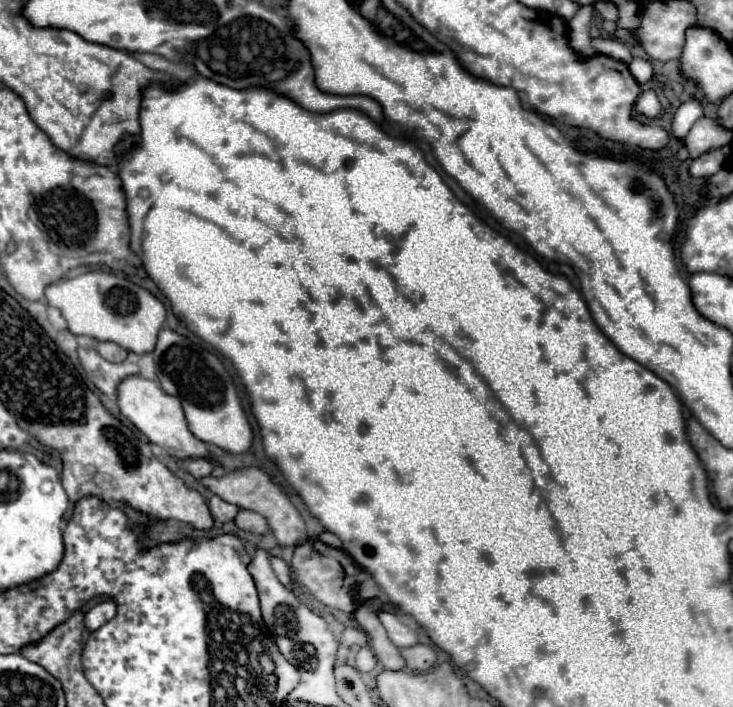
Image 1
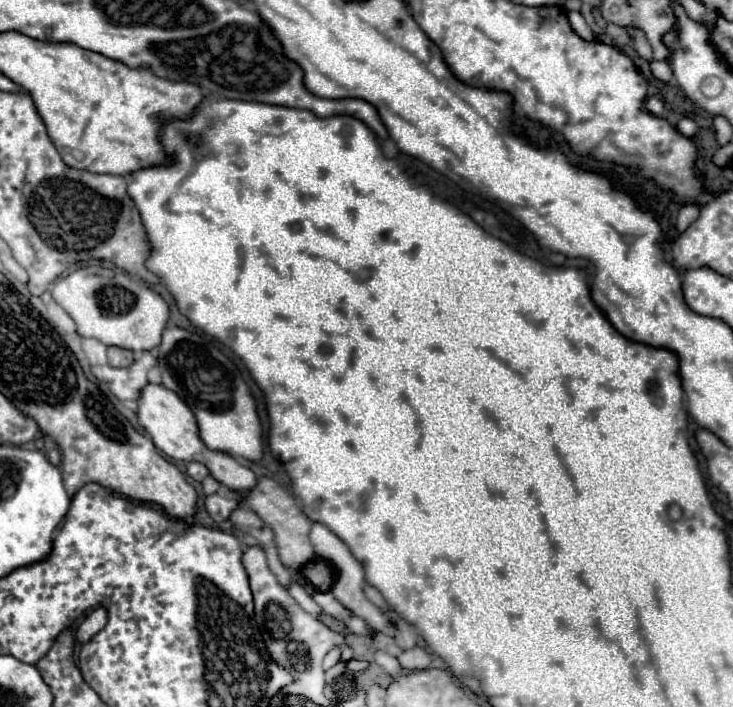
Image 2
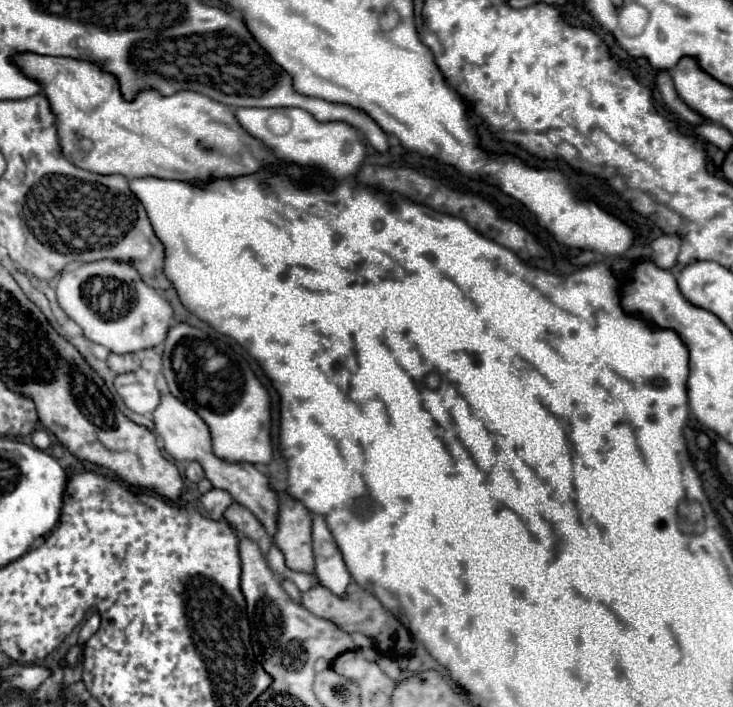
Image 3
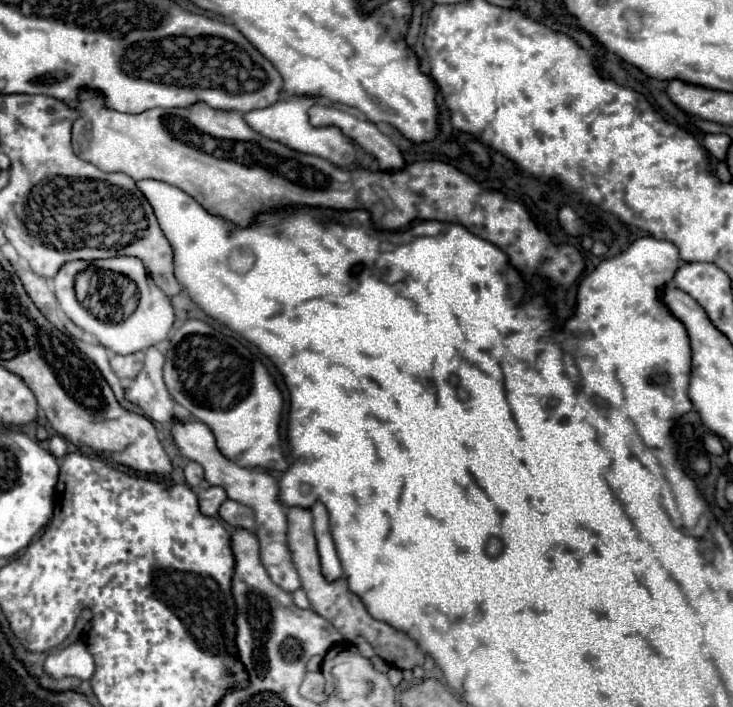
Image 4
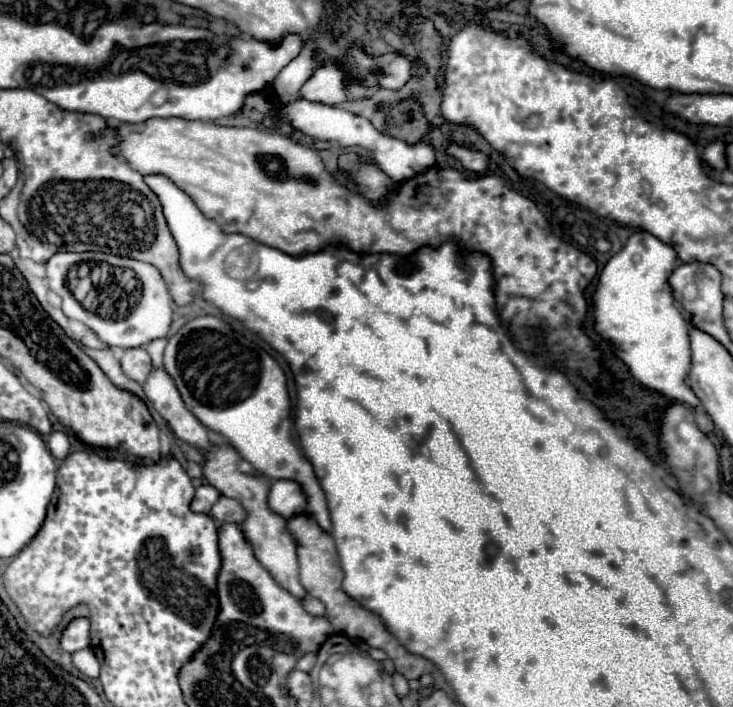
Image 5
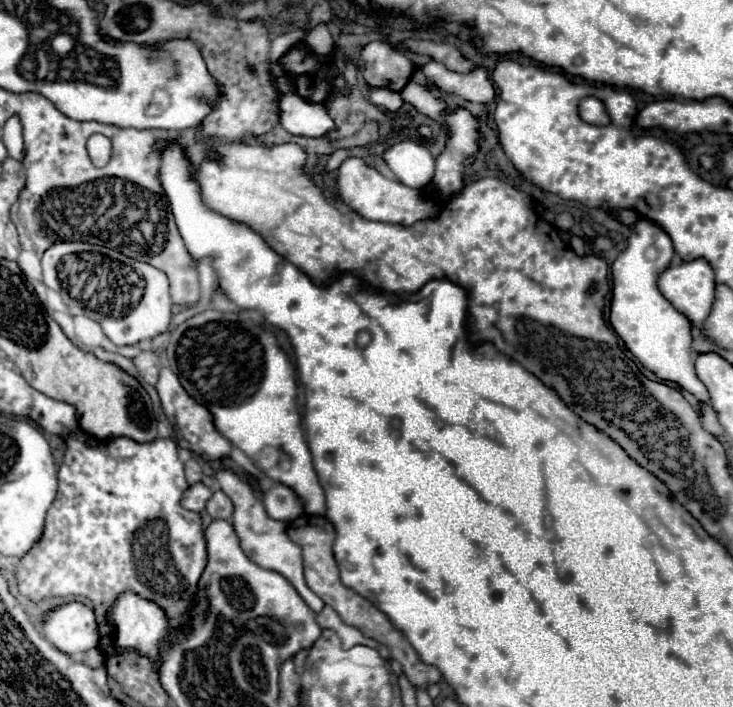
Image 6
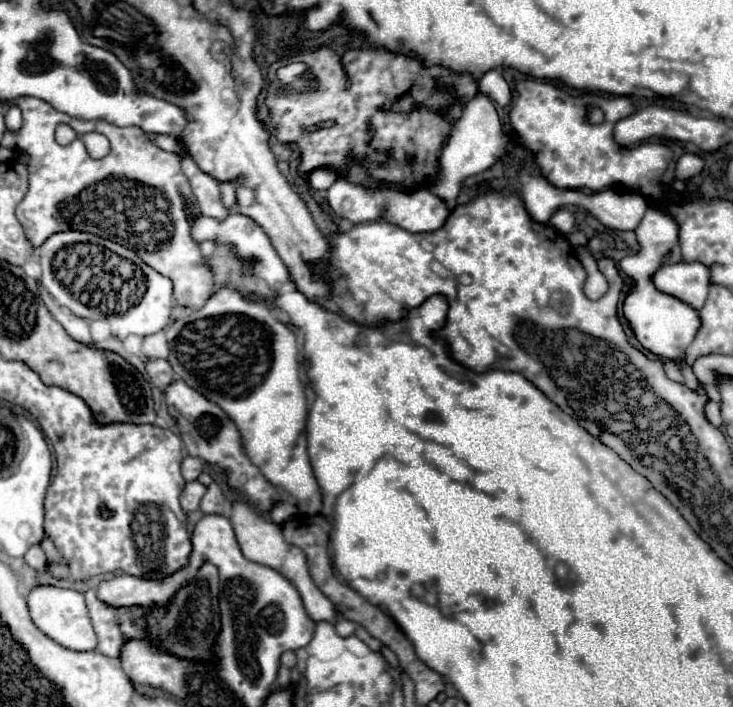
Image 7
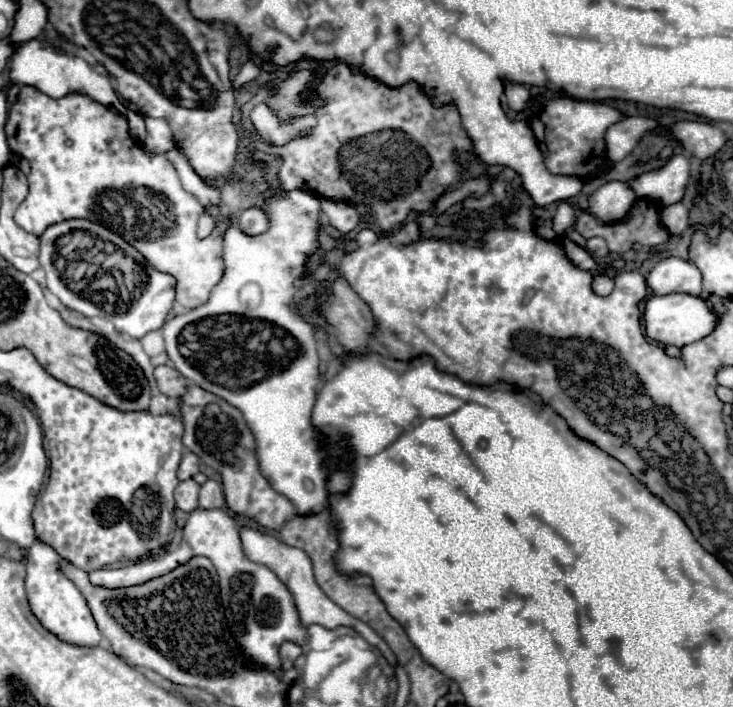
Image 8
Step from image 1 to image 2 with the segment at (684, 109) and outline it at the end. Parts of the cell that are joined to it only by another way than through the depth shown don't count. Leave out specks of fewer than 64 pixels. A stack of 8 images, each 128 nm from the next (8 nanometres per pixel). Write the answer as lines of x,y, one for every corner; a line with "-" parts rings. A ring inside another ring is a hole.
683,116
682,120
680,120
676,129
684,136
689,138
694,138
696,136
698,126
696,122
694,122
694,118
690,118
690,116

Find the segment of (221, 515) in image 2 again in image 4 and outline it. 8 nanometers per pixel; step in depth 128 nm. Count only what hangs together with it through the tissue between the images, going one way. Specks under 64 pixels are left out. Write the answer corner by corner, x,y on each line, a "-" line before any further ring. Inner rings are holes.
210,486
202,492
198,492
198,502
200,502
200,512
206,516
216,516
220,504
226,500
226,492
218,486

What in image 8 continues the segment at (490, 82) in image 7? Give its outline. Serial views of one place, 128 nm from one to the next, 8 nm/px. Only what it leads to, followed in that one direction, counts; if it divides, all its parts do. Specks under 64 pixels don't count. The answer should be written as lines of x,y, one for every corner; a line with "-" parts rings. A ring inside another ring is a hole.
502,80
504,82
504,96
508,100
508,108
510,110
526,110
526,104
530,100
530,94
528,90
522,86
522,84
514,84
514,82
508,82
508,80

